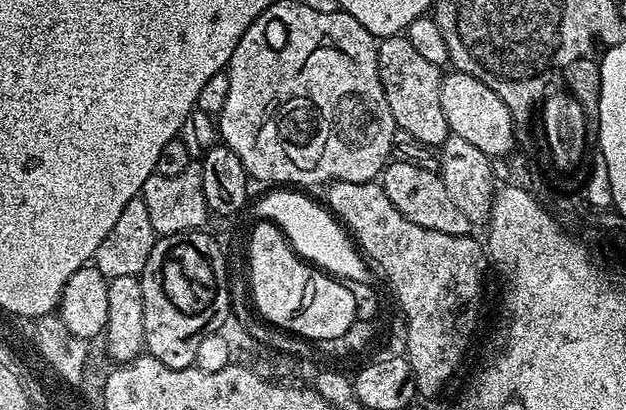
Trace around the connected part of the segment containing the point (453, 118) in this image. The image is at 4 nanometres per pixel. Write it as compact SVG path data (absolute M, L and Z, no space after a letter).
M457 71L449 74L444 77L441 88L441 108L445 112L448 131L452 135L468 139L477 150L489 157L510 155L515 148L517 127L504 100L472 75Z

